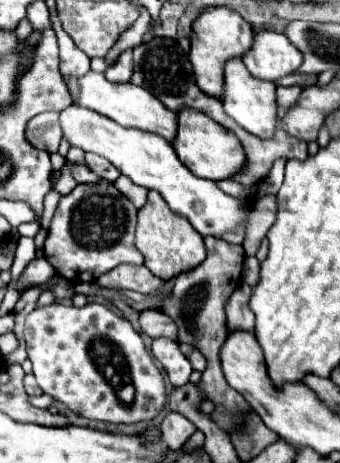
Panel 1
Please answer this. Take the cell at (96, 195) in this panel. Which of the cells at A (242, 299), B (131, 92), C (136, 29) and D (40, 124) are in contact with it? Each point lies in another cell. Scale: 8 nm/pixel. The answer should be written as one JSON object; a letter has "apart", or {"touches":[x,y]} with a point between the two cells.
{"A":"apart","B":"apart","C":"apart","D":"apart"}

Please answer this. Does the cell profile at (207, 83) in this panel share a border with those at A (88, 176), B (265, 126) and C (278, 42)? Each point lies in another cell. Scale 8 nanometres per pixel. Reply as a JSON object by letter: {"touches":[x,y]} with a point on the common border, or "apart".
{"A":"apart","B":{"touches":[223,73]},"C":{"touches":[250,45]}}

